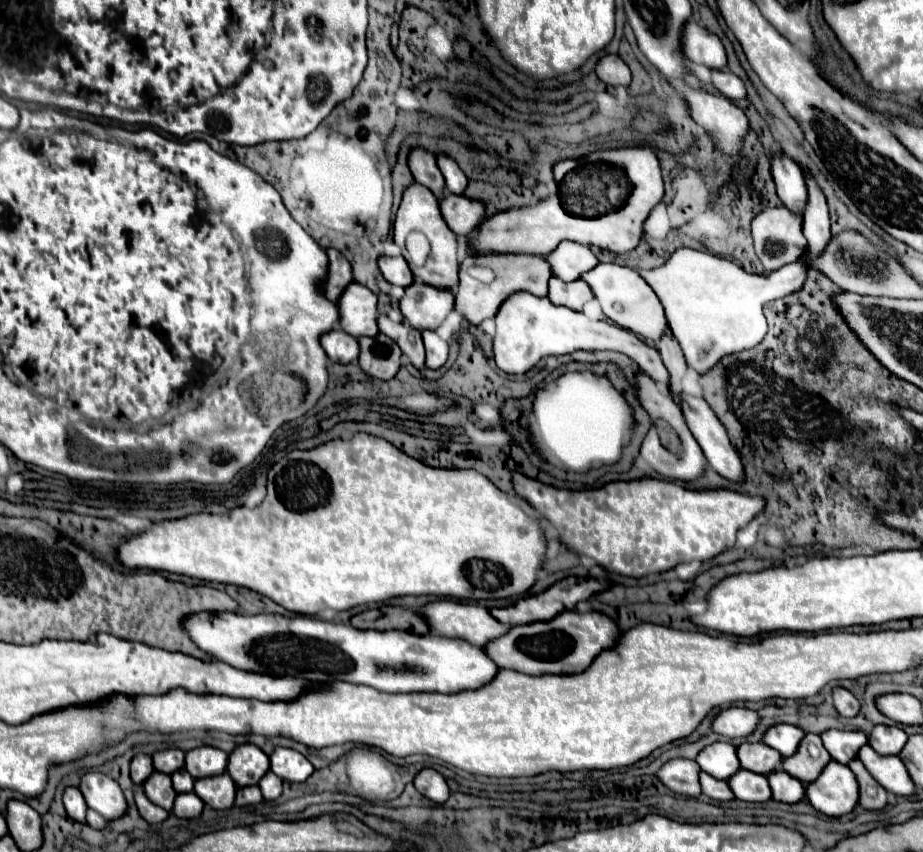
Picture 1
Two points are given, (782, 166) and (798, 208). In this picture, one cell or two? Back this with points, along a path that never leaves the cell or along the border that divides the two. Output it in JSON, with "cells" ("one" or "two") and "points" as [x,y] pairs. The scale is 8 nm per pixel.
{"cells":"one","points":[[790,187]]}

